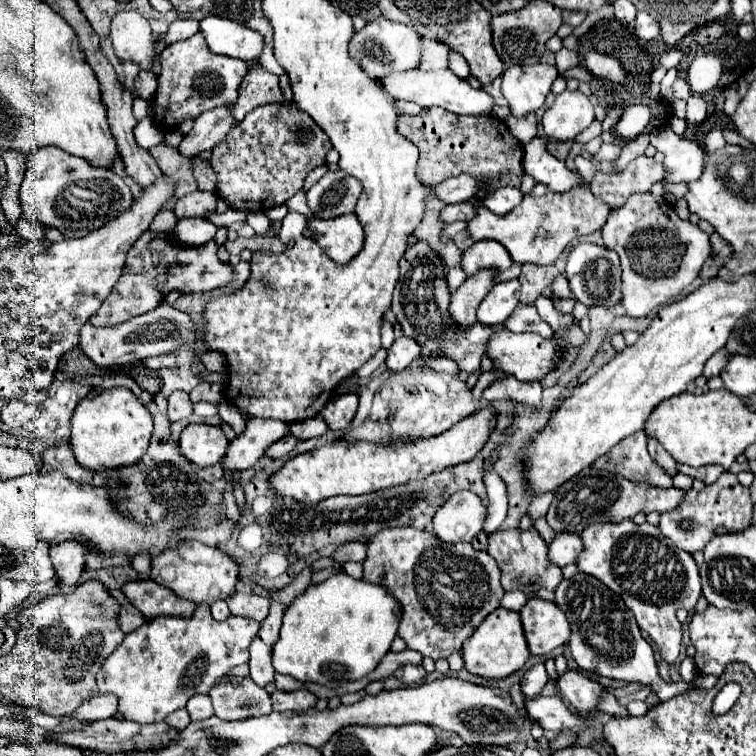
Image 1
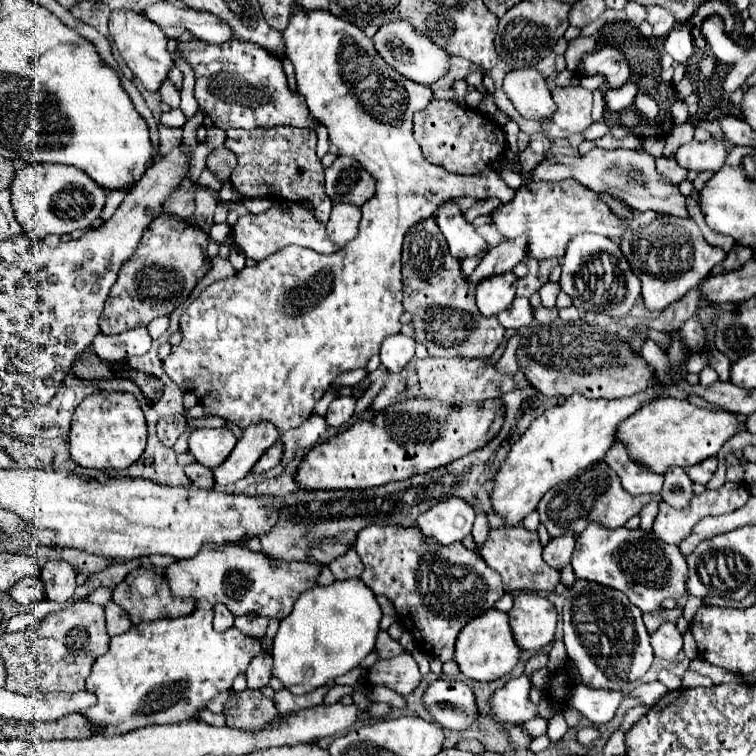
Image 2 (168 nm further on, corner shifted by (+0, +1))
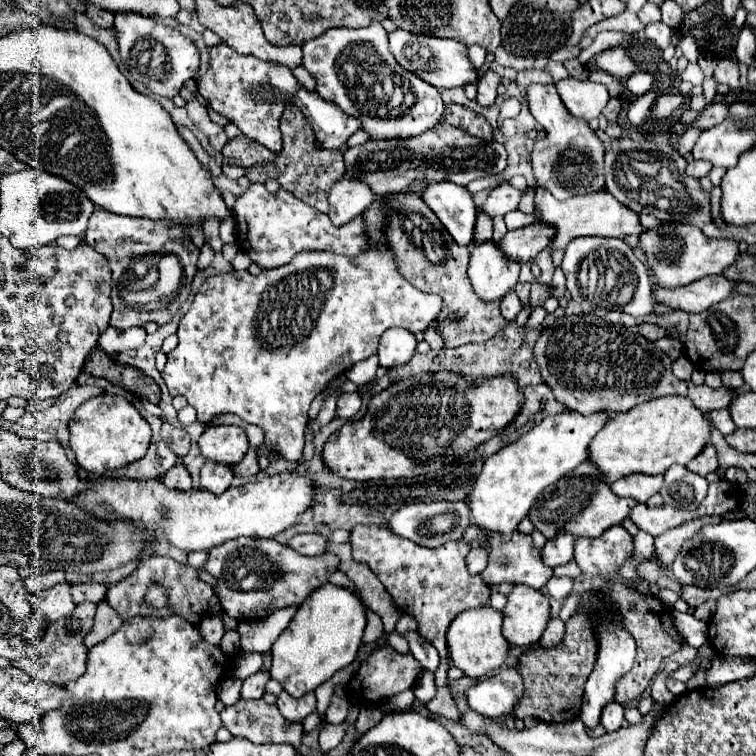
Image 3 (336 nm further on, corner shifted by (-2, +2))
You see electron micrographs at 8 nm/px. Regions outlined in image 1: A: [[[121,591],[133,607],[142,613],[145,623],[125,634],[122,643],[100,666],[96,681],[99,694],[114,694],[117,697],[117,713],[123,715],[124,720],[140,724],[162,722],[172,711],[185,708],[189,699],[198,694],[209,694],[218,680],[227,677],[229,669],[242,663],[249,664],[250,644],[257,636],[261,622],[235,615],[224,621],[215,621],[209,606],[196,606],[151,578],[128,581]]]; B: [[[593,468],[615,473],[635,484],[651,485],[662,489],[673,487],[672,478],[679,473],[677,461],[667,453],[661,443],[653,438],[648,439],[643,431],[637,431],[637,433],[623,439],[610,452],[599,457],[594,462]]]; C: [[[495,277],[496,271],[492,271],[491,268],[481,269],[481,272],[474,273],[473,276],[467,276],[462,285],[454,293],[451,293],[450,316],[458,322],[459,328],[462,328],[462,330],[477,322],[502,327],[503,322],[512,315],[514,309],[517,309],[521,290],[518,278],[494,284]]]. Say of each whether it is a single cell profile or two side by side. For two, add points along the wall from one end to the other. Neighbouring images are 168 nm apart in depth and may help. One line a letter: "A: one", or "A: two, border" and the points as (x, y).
A: two, border (197, 606), (189, 617), (166, 614), (156, 616), (145, 622)
B: two, border (648, 439), (646, 441), (647, 452), (672, 477)
C: two, border (495, 284), (488, 290), (477, 306), (477, 321)

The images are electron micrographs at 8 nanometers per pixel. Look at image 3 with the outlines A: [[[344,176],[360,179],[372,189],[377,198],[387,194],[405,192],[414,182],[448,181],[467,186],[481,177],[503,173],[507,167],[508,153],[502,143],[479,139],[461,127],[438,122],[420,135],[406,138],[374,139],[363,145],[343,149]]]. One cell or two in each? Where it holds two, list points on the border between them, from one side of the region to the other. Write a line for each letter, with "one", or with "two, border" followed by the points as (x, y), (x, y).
A: one

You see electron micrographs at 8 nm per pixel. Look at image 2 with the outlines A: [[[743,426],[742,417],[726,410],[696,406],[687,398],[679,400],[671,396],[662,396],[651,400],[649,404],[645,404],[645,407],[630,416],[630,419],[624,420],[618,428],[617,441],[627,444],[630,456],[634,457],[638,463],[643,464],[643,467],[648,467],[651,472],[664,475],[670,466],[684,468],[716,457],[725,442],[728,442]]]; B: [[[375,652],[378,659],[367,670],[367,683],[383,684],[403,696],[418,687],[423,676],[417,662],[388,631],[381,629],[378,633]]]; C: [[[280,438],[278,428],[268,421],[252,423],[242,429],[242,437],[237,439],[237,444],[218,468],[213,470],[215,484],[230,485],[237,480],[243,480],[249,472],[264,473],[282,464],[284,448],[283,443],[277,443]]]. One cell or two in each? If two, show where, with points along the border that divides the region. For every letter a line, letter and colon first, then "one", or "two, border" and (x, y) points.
A: one
B: two, border (405, 651), (394, 657), (378, 659)
C: two, border (276, 443), (257, 460), (252, 466), (251, 471)

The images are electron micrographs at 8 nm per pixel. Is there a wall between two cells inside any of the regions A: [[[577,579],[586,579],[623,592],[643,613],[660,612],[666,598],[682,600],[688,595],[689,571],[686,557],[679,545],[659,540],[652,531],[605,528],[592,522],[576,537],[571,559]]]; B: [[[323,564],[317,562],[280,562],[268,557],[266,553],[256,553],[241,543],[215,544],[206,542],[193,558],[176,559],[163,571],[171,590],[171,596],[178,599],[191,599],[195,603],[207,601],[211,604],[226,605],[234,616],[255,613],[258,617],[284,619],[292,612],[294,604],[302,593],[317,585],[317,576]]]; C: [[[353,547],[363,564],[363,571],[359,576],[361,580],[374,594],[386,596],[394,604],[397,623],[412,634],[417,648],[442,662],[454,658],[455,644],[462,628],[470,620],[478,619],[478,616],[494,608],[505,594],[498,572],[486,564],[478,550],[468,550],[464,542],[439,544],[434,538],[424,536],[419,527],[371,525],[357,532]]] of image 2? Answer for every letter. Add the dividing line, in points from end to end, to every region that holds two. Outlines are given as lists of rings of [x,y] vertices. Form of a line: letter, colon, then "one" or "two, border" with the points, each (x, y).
A: one
B: one
C: one

